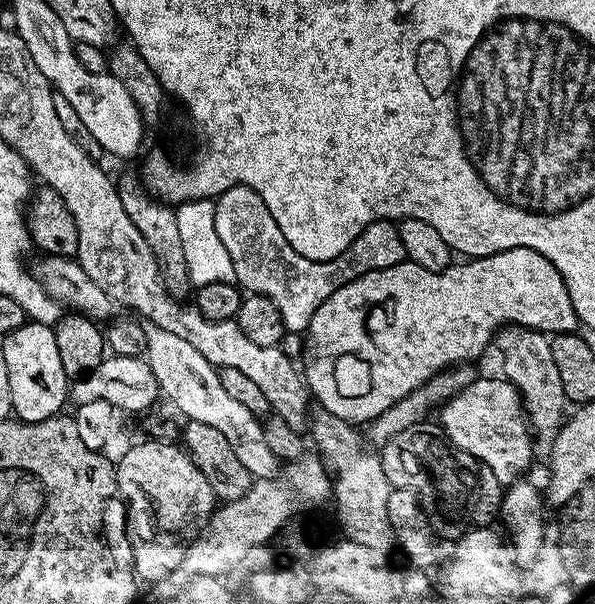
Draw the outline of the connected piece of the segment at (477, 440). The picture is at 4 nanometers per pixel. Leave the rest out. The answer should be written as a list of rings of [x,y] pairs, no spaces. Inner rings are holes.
[[[476,377],[475,381],[443,403],[438,414],[437,421],[447,439],[470,454],[476,463],[491,470],[499,482],[510,484],[516,481],[522,475],[519,473],[530,464],[533,438],[529,433],[523,399],[506,378]]]

